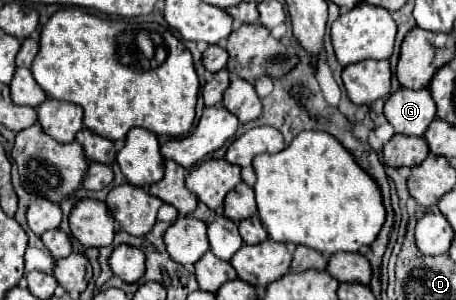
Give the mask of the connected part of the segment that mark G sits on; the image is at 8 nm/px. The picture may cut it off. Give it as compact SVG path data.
M400 88L384 104L384 116L398 134L422 136L436 118L436 104L430 90Z

